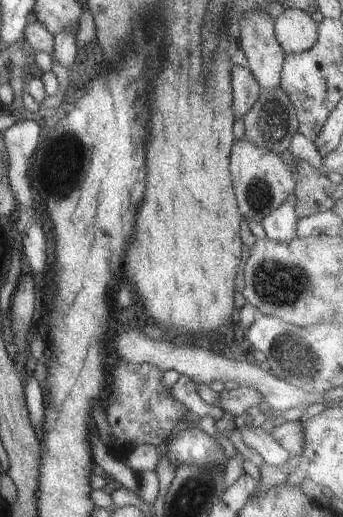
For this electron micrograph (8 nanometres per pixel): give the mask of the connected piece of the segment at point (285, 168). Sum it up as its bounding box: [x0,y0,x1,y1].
[231,135,294,222]

